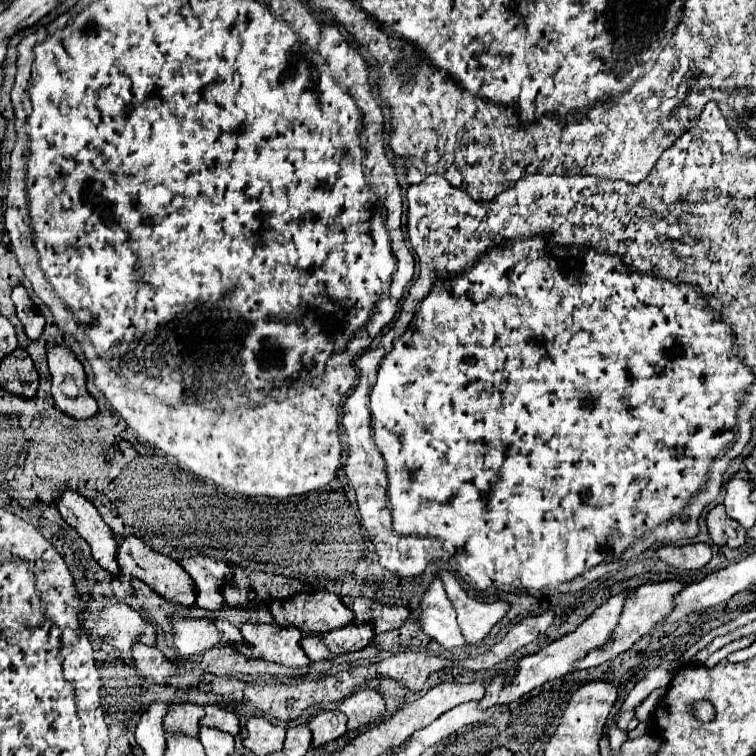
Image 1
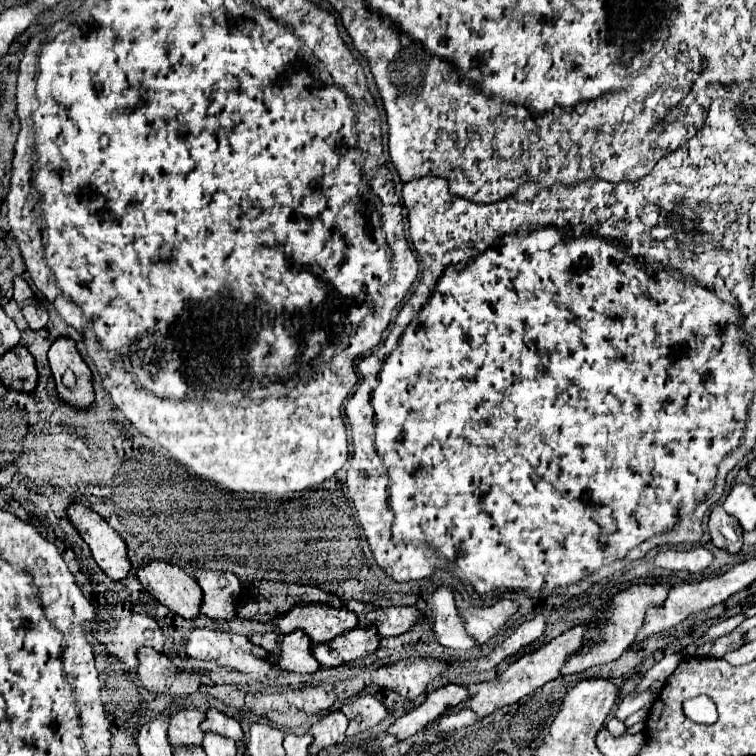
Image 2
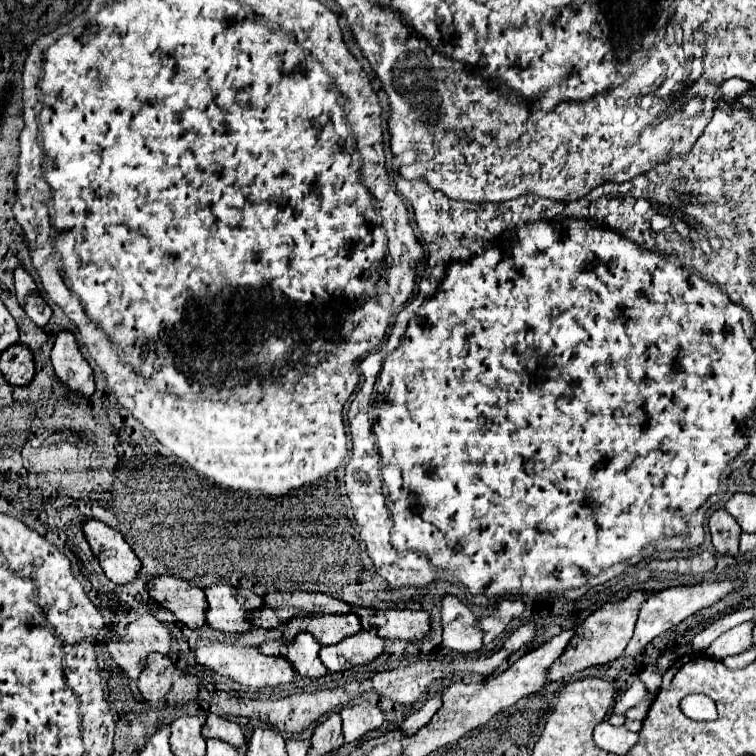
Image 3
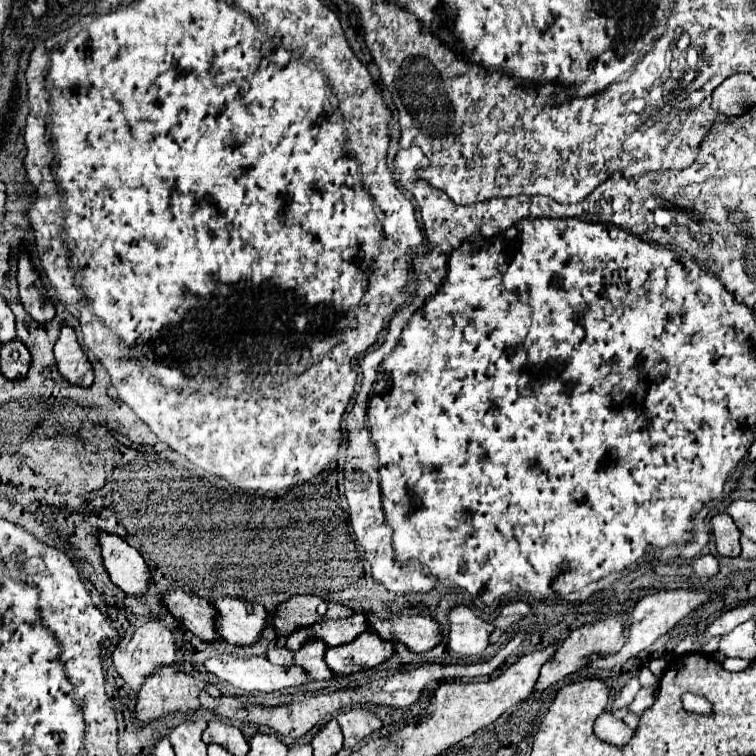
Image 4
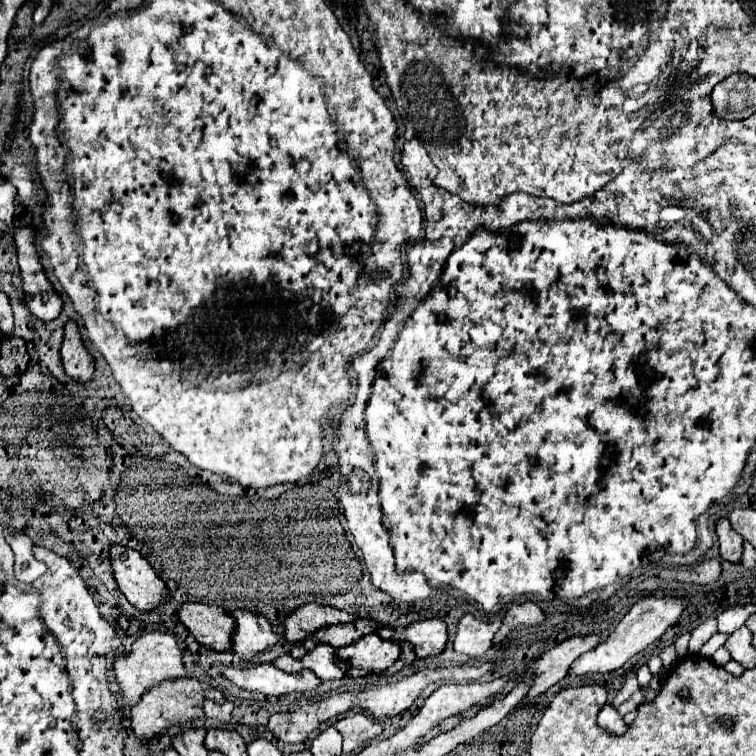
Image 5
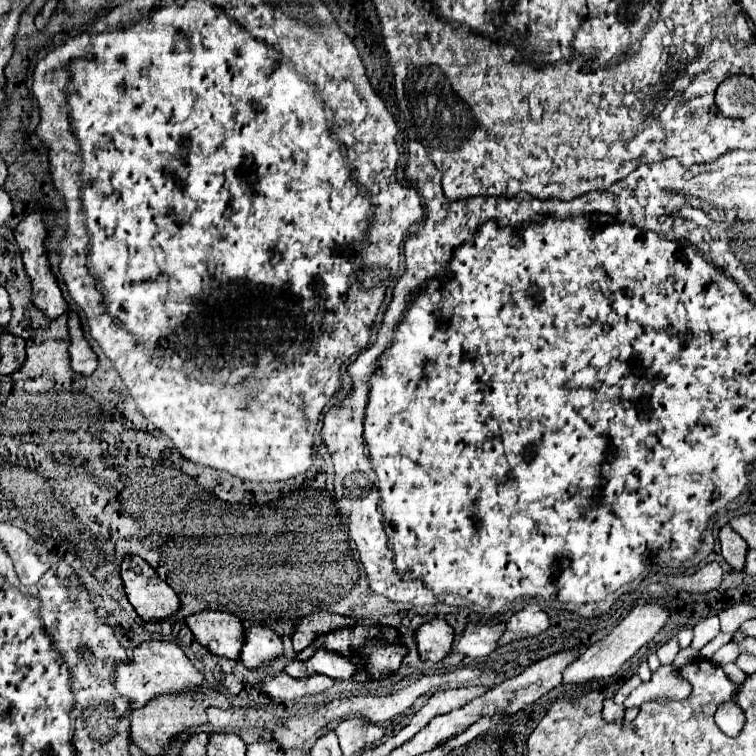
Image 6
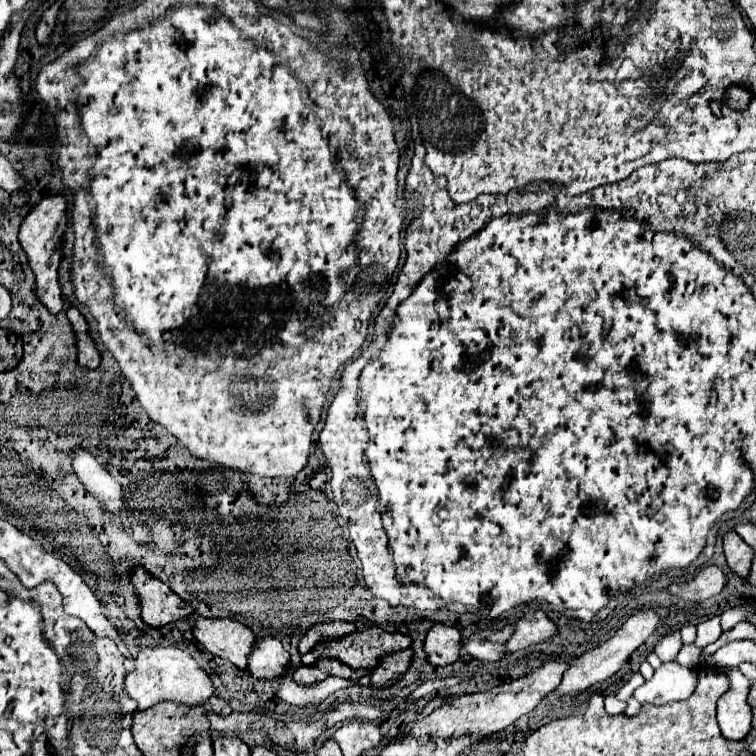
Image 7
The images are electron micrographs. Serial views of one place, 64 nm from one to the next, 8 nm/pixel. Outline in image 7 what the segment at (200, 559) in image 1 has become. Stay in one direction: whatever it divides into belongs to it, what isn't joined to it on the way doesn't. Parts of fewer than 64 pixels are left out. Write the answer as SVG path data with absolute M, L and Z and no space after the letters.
M274 636L256 638L256 644L248 656L248 672L256 678L282 676L284 668L290 664L290 654L284 650L282 642Z

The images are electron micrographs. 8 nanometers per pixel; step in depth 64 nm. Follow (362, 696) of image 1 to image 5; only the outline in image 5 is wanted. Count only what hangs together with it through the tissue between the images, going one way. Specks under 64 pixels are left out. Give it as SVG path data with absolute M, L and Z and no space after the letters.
M348 712L336 722L336 728L344 736L344 752L354 752L382 732L382 722L364 712Z

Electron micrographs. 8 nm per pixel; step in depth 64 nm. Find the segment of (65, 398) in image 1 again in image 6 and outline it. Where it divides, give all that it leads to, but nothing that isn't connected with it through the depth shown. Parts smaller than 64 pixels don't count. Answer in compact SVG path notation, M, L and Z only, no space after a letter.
M76 312L68 314L68 332L70 332L70 368L74 374L90 376L96 370L96 354L92 352L90 344L84 340L84 334L80 330L80 318Z

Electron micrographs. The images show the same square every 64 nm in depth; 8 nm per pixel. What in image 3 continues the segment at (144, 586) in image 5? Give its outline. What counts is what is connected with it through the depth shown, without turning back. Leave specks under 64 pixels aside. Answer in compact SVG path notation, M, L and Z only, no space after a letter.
M86 518L82 522L82 532L108 580L116 584L126 584L136 578L140 560L120 532L94 518Z

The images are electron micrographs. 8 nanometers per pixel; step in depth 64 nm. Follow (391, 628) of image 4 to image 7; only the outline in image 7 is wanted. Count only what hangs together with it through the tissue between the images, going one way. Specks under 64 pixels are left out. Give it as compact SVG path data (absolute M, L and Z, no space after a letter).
M442 622L434 624L424 640L424 652L430 664L444 666L456 662L460 658L460 632L458 628L450 628Z

